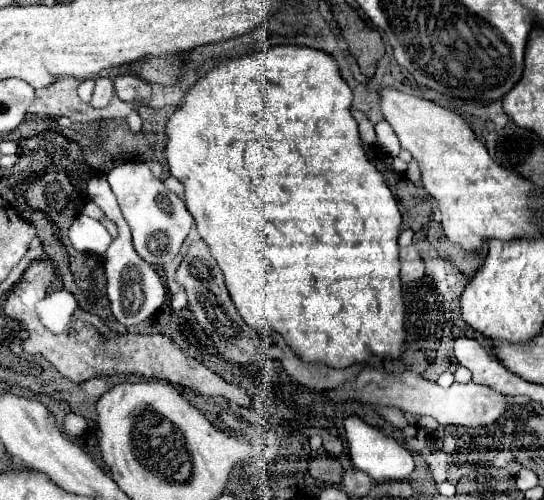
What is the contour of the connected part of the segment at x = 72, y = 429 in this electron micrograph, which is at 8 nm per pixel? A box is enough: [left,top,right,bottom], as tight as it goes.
[64,413,88,437]

